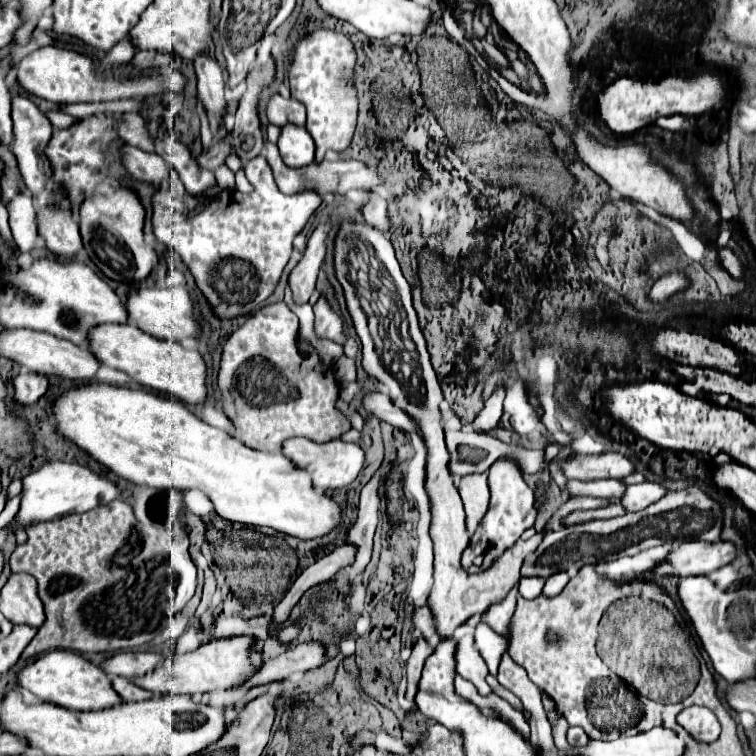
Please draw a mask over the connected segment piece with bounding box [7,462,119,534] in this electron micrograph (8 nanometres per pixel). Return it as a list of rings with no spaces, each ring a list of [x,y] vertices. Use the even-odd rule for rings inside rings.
[[[47,462],[39,470],[25,476],[21,482],[23,482],[21,506],[19,506],[19,512],[15,514],[13,522],[7,526],[11,534],[15,534],[17,528],[27,530],[31,524],[55,520],[55,518],[61,518],[61,516],[73,514],[73,512],[87,512],[95,506],[101,506],[101,504],[107,504],[107,502],[119,498],[119,488],[113,482],[91,472],[85,466],[69,464],[69,462]]]

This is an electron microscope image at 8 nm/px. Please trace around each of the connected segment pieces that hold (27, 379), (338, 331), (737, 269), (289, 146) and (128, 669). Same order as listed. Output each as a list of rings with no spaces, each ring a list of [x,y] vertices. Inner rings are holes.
[[[19,374],[13,384],[15,384],[15,400],[21,404],[33,404],[37,402],[45,390],[47,390],[47,376],[43,374]]]
[[[319,298],[319,302],[313,306],[313,310],[315,310],[315,332],[321,338],[329,338],[329,340],[335,340],[337,344],[343,344],[345,338],[343,338],[341,314],[333,312],[325,298]]]
[[[717,248],[717,254],[723,262],[723,268],[733,276],[733,278],[743,278],[743,270],[741,270],[741,262],[739,258],[729,250],[729,248]]]
[[[295,124],[281,126],[277,148],[287,166],[301,166],[301,162],[313,162],[315,158],[311,134],[305,128],[297,128]]]
[[[117,652],[111,658],[103,660],[101,668],[107,676],[139,676],[145,672],[151,672],[159,662],[163,660],[163,654],[159,652]]]

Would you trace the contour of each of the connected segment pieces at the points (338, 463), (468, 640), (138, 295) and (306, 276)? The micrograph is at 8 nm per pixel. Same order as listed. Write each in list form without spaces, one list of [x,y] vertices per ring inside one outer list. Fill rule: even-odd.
[[[291,438],[291,440],[283,442],[281,452],[297,468],[303,468],[311,476],[315,490],[329,490],[329,488],[335,490],[335,488],[349,486],[357,478],[359,470],[363,468],[363,460],[365,460],[365,454],[359,448],[359,444],[349,444],[349,442],[337,440],[337,438],[323,442],[323,444],[317,444],[317,442],[307,440],[307,438]]]
[[[462,625],[454,632],[457,641],[456,671],[466,680],[472,682],[482,696],[492,692],[485,678],[488,668],[479,652],[474,648],[475,629]]]
[[[173,286],[173,288],[135,288],[127,294],[125,300],[129,322],[133,322],[143,332],[157,336],[157,338],[169,338],[169,340],[185,340],[185,338],[197,338],[197,322],[193,320],[193,300],[185,286]]]
[[[321,224],[309,238],[305,254],[301,262],[293,268],[289,274],[289,286],[293,292],[295,304],[307,304],[313,290],[315,290],[315,280],[317,272],[321,268],[321,262],[325,258],[325,240],[327,240],[327,224]]]

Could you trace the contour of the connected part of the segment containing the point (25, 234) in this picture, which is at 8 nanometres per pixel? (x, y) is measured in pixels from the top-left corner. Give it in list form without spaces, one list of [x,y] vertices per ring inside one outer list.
[[[17,192],[9,202],[1,200],[1,204],[9,212],[9,226],[11,226],[11,234],[13,234],[15,244],[19,246],[19,250],[23,254],[31,252],[33,242],[37,238],[37,216],[35,216],[31,194]]]

